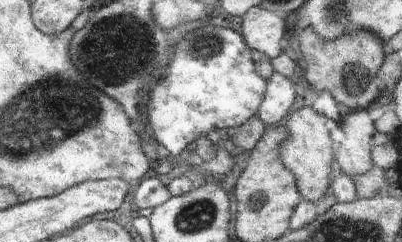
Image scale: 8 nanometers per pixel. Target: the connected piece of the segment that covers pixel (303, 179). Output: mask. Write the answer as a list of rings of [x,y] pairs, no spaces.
[[[304,99],[283,126],[288,131],[288,139],[284,139],[278,149],[282,163],[293,173],[301,198],[317,204],[330,188],[332,141],[326,127],[326,119],[313,111]]]

